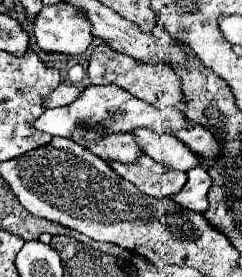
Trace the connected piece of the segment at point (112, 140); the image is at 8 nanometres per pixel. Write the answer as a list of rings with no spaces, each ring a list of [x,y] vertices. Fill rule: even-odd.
[[[76,130],[72,140],[78,140],[78,144],[88,148],[102,160],[120,160],[124,164],[136,164],[144,156],[134,134],[104,134],[98,144],[90,144],[82,138],[82,130]]]

